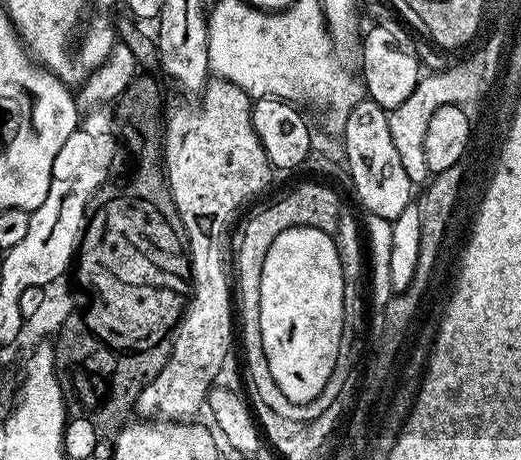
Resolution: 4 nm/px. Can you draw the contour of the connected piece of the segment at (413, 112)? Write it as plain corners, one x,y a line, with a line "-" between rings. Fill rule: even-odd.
465,70
462,71
438,71
435,75
423,74
419,78
416,89
412,89
411,95
388,113
388,133
392,133
392,145
400,156
401,163
404,164
404,173
408,173
408,181
411,185
425,184
432,175
428,169
428,161
424,161
424,133
428,129
428,120
431,119
432,113
436,113
436,109
444,105
453,103
466,105
474,95
476,83
470,79

